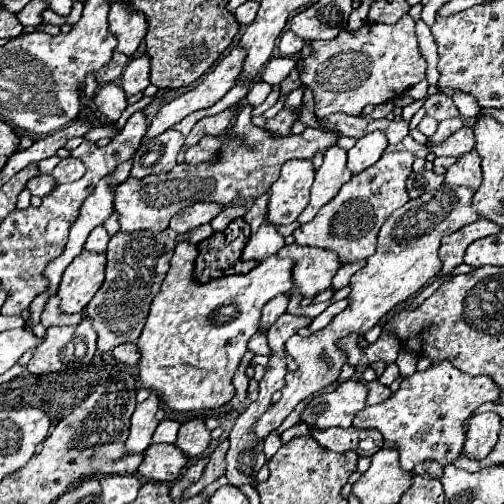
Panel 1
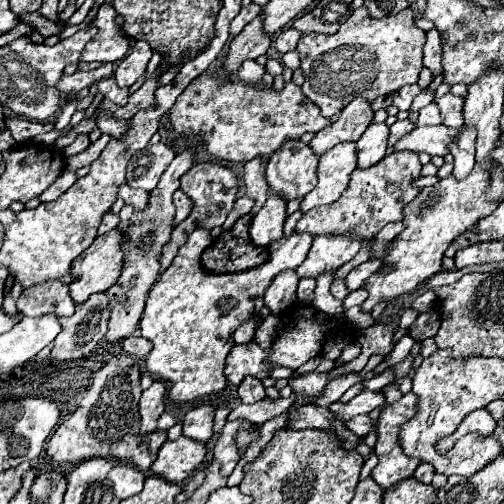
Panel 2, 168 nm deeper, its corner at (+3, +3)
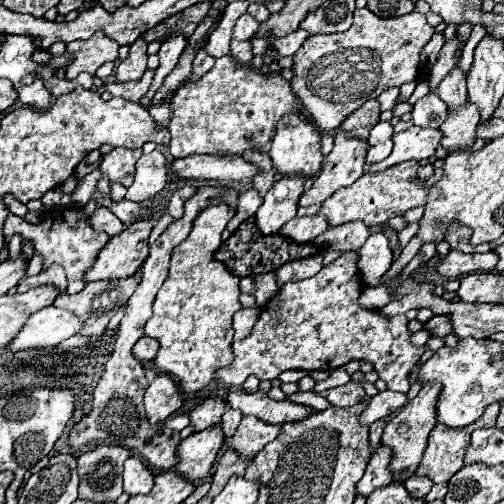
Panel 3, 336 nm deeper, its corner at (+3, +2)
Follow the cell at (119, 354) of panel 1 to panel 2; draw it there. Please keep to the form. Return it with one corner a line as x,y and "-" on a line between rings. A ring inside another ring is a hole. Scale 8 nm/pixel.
138,334
128,336
122,342
122,346
124,346
124,352
130,354
130,356
134,356
134,358
146,358
150,354
150,350
152,350
152,342
146,340
146,338
142,338
142,336
138,336

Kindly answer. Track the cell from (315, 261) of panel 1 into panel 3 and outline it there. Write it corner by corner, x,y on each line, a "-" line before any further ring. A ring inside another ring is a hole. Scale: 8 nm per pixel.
352,221
352,223
344,223
338,227
328,227
322,235
318,235
312,245
316,245
320,251
320,255
324,255
328,249
332,251
358,251
366,239
370,235
370,229
362,223
362,221

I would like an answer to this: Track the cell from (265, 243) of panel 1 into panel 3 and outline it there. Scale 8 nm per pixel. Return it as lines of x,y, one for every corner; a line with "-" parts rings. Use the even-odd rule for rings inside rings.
280,177
266,193
264,203
256,211
256,227
262,235
274,235
280,227
296,217
298,199
304,189
302,177

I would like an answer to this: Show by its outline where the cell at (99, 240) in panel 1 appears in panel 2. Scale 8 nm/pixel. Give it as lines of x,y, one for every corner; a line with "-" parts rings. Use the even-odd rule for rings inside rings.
106,212
106,214
104,214
104,218
102,218
102,224
100,224
98,232
100,232
100,234
110,232
110,230
114,230
114,228
118,226
118,222
120,222
118,214
114,214
114,212

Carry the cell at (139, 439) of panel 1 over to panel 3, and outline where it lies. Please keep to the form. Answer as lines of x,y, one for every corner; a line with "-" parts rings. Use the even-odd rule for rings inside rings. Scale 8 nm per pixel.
158,375
144,393
146,417
152,425
168,419
176,409
182,407
182,395
170,377

